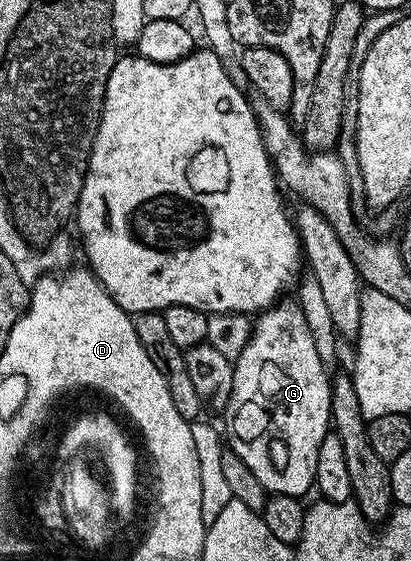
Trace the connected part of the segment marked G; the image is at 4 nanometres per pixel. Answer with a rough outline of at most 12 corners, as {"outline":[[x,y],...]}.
{"outline":[[296,301],[256,315],[223,411],[270,495],[314,489],[331,378]]}

